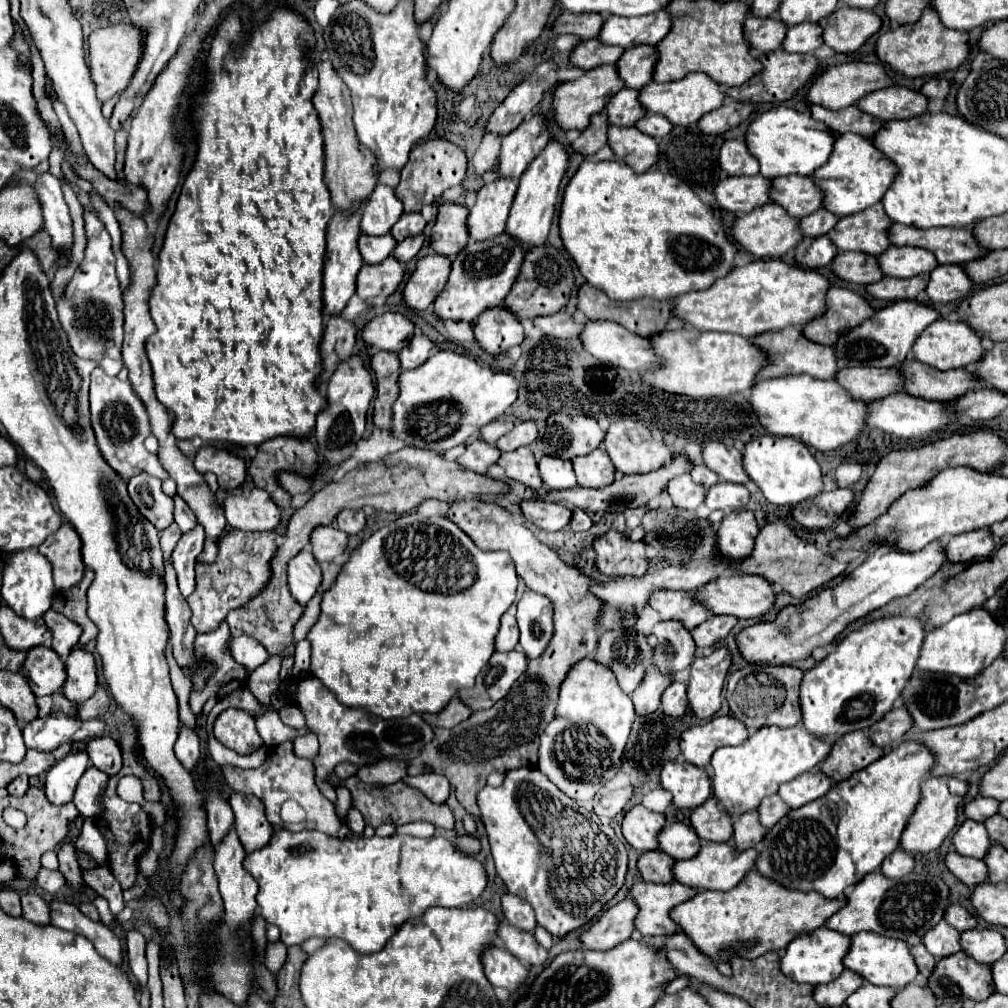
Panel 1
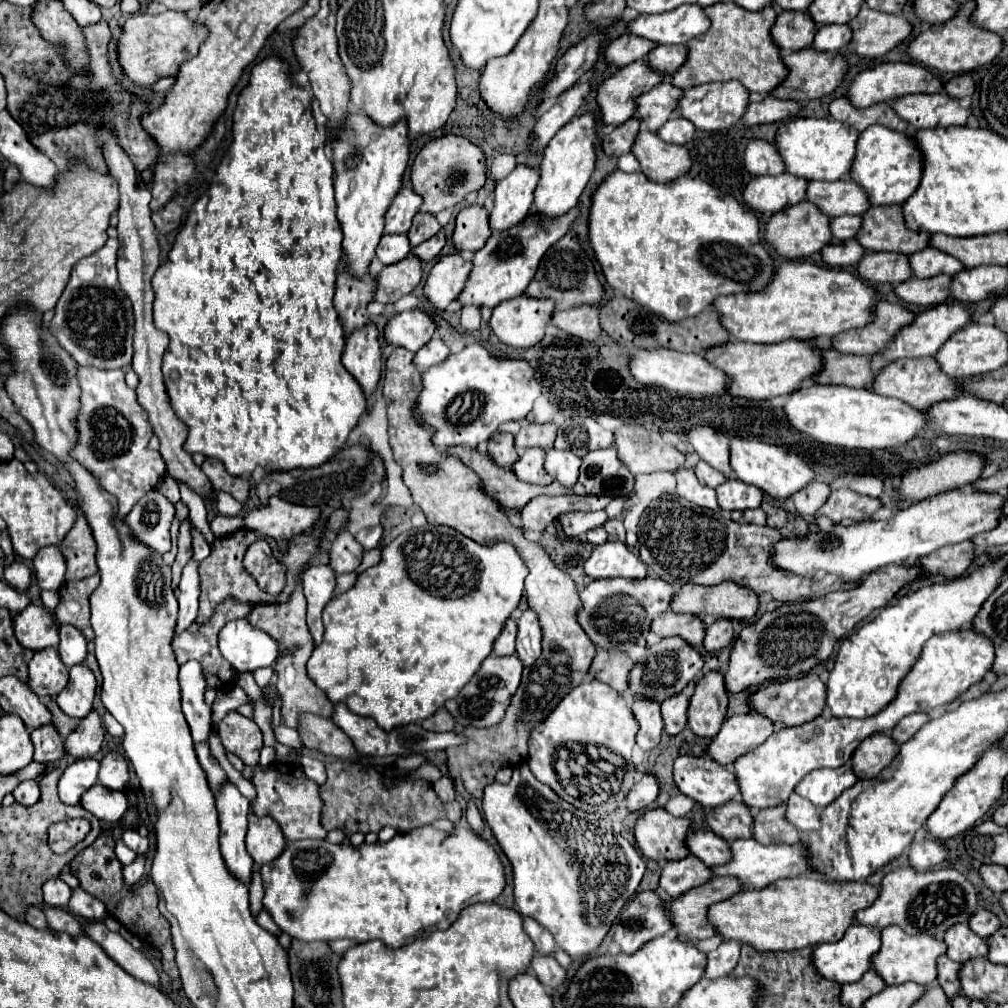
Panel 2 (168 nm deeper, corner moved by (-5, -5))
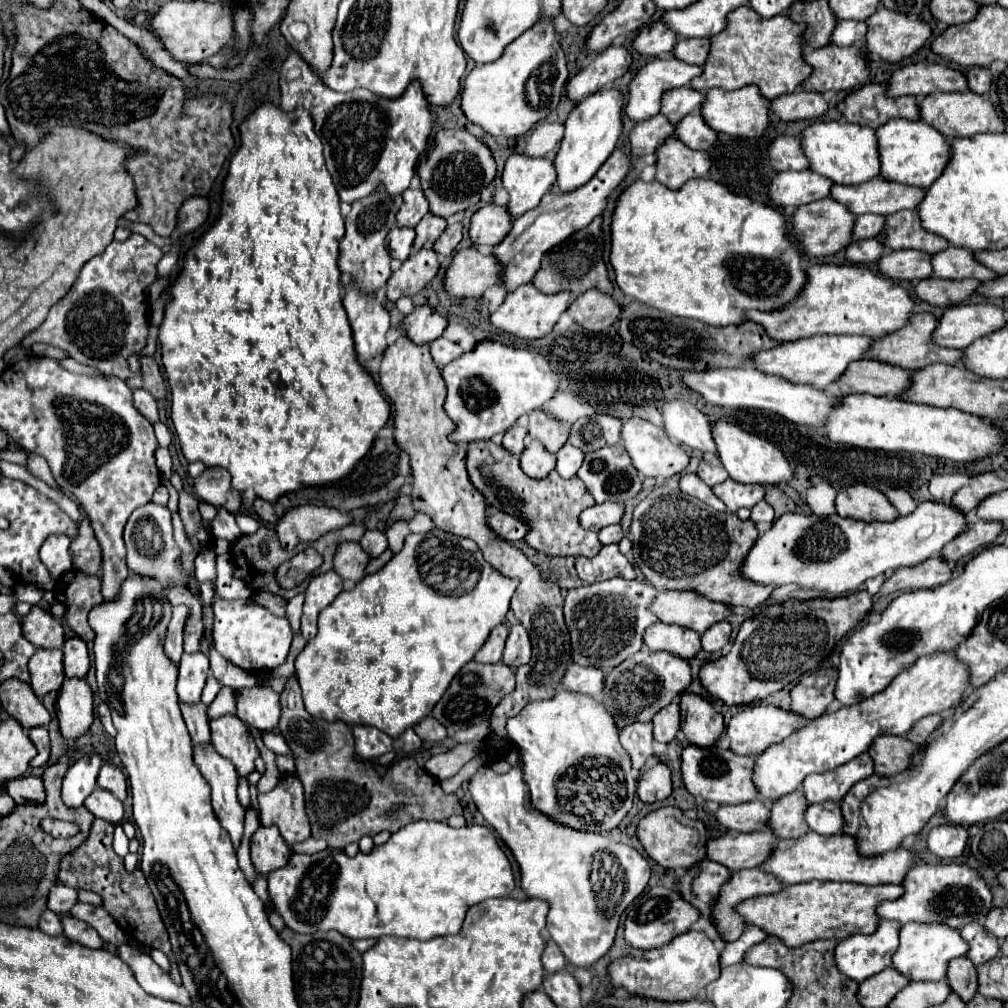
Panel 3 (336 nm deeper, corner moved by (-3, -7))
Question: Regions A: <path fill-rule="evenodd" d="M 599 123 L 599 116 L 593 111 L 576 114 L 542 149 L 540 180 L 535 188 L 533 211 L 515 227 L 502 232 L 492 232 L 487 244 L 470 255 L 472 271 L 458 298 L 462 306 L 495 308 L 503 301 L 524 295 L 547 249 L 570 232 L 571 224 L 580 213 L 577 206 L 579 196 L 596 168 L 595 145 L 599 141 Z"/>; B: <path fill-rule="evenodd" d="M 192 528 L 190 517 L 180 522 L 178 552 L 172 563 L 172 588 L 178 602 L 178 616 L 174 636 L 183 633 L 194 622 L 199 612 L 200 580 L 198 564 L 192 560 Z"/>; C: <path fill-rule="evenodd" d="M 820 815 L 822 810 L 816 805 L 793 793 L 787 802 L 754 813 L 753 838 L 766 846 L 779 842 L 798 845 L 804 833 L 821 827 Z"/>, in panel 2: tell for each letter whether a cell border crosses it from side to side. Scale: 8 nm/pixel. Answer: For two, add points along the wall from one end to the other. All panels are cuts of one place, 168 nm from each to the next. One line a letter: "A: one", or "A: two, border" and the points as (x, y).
A: two, border (576, 206), (554, 217), (533, 211)
B: two, border (191, 560), (182, 568), (177, 584), (177, 594)
C: two, border (786, 802), (785, 815), (787, 820), (803, 833)

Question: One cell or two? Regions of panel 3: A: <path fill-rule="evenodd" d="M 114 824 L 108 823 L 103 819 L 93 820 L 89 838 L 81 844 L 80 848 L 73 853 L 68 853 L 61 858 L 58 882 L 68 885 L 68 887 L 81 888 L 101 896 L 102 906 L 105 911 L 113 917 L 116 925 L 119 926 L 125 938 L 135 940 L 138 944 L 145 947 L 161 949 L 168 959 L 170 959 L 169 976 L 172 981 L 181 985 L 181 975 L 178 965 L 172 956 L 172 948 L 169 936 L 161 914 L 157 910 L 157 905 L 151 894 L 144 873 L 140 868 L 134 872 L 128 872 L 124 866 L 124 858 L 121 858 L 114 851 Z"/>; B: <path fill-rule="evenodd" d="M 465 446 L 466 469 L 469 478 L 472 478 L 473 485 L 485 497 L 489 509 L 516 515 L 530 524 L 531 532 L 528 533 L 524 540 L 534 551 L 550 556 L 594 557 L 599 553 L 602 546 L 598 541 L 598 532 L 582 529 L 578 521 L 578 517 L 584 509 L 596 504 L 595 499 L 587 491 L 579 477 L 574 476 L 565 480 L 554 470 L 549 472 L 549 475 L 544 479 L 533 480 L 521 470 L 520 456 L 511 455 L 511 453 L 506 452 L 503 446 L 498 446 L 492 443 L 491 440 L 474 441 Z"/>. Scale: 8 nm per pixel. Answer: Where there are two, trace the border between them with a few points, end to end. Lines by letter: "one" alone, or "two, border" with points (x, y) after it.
A: one
B: one

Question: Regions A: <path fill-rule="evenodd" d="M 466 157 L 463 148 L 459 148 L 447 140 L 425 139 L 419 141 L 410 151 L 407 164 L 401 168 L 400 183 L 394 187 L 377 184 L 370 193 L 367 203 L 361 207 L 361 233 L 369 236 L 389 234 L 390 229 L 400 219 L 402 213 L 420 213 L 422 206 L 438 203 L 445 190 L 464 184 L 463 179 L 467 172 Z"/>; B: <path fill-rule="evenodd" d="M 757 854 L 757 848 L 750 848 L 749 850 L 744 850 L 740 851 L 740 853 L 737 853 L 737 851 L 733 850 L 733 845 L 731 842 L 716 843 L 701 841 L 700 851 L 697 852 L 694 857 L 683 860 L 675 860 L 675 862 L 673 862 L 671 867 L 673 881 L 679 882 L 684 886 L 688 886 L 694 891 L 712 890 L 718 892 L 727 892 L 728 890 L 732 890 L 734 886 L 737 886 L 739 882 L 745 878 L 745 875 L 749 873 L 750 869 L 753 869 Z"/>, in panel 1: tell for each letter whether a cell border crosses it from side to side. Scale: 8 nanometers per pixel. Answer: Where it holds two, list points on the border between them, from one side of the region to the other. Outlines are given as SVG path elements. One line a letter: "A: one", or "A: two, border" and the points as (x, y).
A: two, border (393, 187), (395, 197), (401, 203), (404, 212)
B: one

